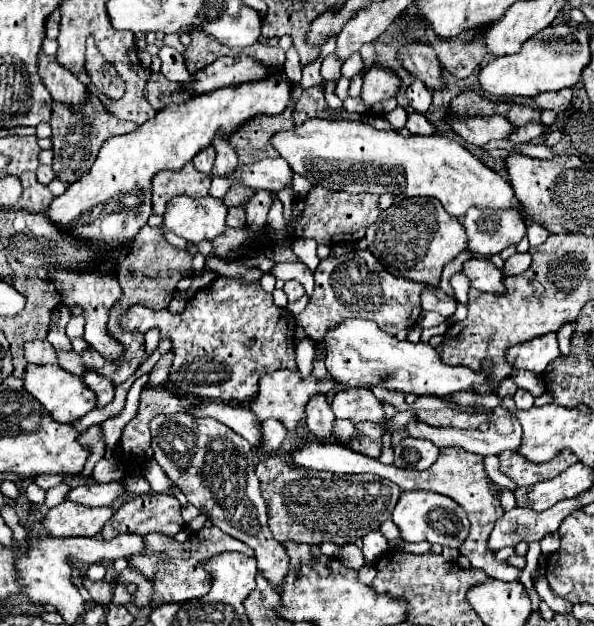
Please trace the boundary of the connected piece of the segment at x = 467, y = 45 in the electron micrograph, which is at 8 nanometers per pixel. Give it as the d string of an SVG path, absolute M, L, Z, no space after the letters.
M421 21L421 25L425 29L425 37L429 39L431 47L437 53L437 59L441 61L443 71L451 73L457 79L469 77L487 57L485 33L487 33L489 25L477 27L477 29L465 29L465 31L461 31L461 35L451 37L451 39L437 37L433 33L433 29L429 29L429 25L425 25L425 21Z

